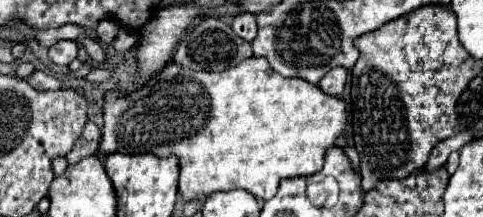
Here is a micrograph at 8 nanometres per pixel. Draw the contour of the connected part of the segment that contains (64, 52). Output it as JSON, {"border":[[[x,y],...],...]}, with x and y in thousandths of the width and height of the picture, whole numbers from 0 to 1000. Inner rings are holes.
{"border":[[[126,184],[126,194],[118,194],[118,203],[110,203],[110,212],[101,221],[101,267],[106,267],[114,295],[139,304],[143,286],[151,286],[151,276],[159,267],[159,240],[164,240],[164,221],[159,221],[155,194],[147,194],[147,184]]]}

